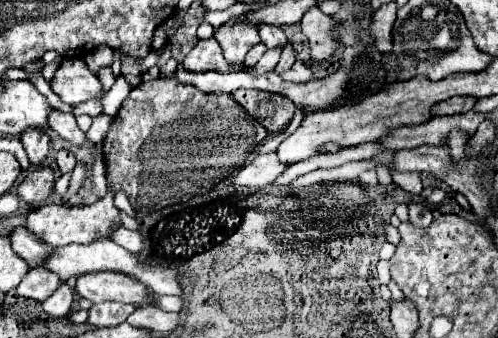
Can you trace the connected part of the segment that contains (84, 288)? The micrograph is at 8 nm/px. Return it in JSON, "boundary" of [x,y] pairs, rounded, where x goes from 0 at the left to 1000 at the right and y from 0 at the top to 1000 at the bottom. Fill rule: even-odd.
{"boundary":[[[209,799],[197,811],[161,811],[153,828],[153,864],[189,899],[213,888],[269,905],[301,899],[293,846],[285,846],[269,822],[253,822],[253,811],[237,811],[225,799]]]}

